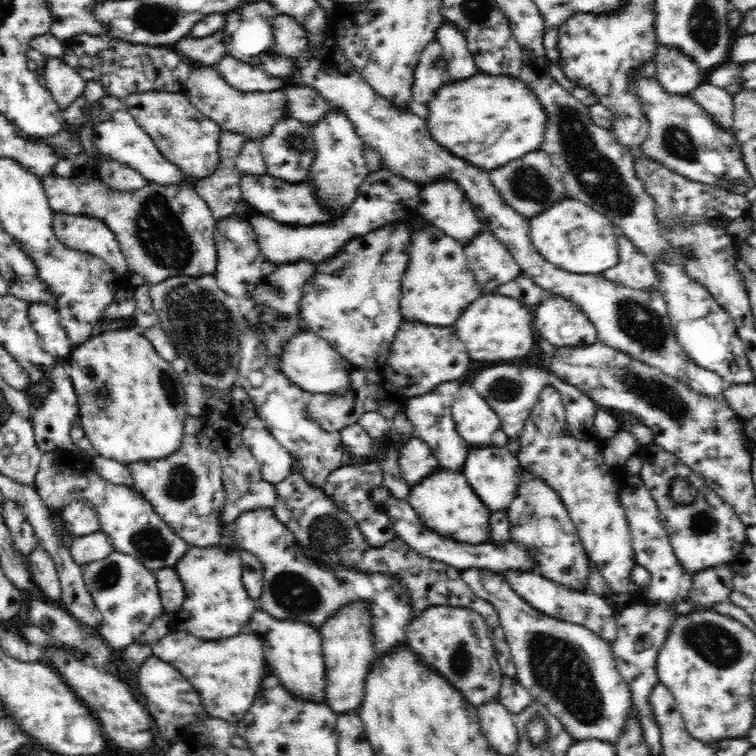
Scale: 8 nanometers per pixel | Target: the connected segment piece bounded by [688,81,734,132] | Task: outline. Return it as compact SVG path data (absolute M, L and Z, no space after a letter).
M700 83L695 89L689 91L688 96L697 102L712 117L712 121L726 129L726 132L732 132L734 112L734 97L726 89L708 83Z

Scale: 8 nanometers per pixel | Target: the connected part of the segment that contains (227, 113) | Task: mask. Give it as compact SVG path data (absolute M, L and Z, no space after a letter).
M202 65L193 69L184 83L184 93L188 100L214 122L220 125L222 131L244 133L250 140L258 141L270 134L273 124L278 119L290 117L285 112L285 89L270 92L242 92L230 86L216 70L215 66Z

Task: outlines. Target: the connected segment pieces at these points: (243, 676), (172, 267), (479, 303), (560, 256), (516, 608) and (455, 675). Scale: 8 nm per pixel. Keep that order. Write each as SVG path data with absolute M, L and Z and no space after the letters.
M188 634L164 635L153 643L152 655L177 668L196 689L205 712L213 718L231 723L242 722L266 678L267 660L262 644L252 634L239 634L224 640L204 640Z
M55 174L46 176L42 180L42 184L49 202L49 205L52 207L56 213L64 213L70 215L82 215L82 216L91 216L92 218L97 218L101 220L108 228L116 235L116 241L120 245L120 251L126 259L128 269L132 273L142 275L147 282L147 284L156 284L164 280L188 276L196 279L200 279L202 276L214 275L217 268L217 249L215 246L215 230L217 219L212 215L212 209L206 204L206 201L196 192L194 183L190 182L187 184L172 184L172 186L162 186L161 184L148 183L146 186L139 188L135 191L117 191L109 187L107 184L104 184L104 181L98 178L93 177L81 177L76 174L71 177L61 177Z
M498 294L480 296L468 304L454 322L454 330L468 348L470 358L494 360L494 363L516 362L524 358L537 342L536 330L532 326L532 312L518 300Z
M560 200L528 222L530 240L544 260L576 275L598 275L618 264L618 229L603 214L579 200Z
M467 568L460 571L461 579L473 590L475 596L496 607L500 626L516 665L515 679L518 684L528 689L533 700L540 701L548 707L550 713L560 720L574 741L598 739L609 744L614 743L616 746L618 738L624 734L626 721L630 716L632 696L631 688L624 682L613 661L611 643L584 625L572 624L536 610L510 587L510 583L500 573L485 568Z
M432 605L416 613L406 627L405 642L419 660L427 666L436 669L440 675L448 679L448 683L458 689L464 698L477 707L496 700L502 684L503 670L496 660L496 649L492 646L486 619L472 608L449 607L448 605Z

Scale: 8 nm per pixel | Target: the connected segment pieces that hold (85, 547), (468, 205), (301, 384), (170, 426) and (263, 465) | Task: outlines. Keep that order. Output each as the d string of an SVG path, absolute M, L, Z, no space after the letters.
M101 530L83 537L74 537L68 549L74 562L79 565L100 560L114 551L112 541Z
M438 180L438 182L430 182L420 187L420 202L418 214L464 247L482 231L481 220L476 216L472 202L465 198L465 192L455 182Z
M307 327L296 332L294 338L290 338L280 354L281 372L302 390L309 393L325 395L346 394L351 389L351 372L353 366L344 360L326 340L310 331Z
M135 319L100 320L96 332L69 354L68 374L78 395L79 423L90 451L128 466L131 462L167 457L181 447L187 419L186 395L177 370L141 334Z
M264 425L246 428L241 435L244 444L257 460L264 480L275 485L290 476L292 456Z

